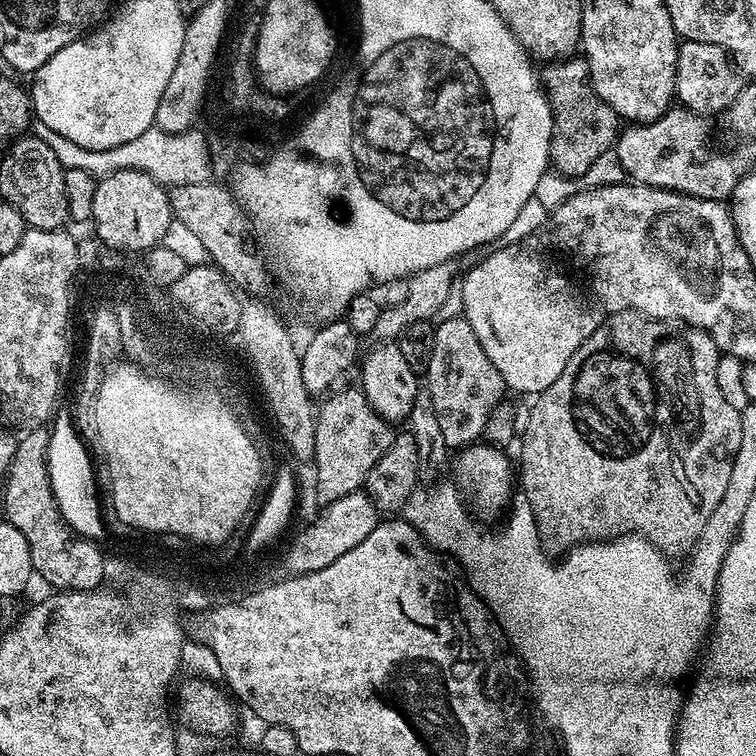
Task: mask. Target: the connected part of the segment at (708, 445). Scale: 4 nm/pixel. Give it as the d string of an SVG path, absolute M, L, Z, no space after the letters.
M631 310L611 313L601 322L598 330L594 330L594 334L590 334L590 338L586 338L586 342L582 342L578 350L574 350L574 358L566 362L566 370L562 370L555 382L546 386L546 390L531 401L525 432L518 440L518 488L519 491L520 488L524 491L521 492L522 498L530 502L530 510L534 510L540 546L549 556L559 557L577 544L590 540L611 540L613 536L627 534L648 537L661 552L672 558L676 558L679 552L691 553L696 539L702 534L702 530L706 530L706 522L710 522L710 514L714 514L718 502L722 502L722 494L726 494L730 470L738 454L738 445L742 442L741 409L730 406L730 402L722 398L722 390L718 390L716 371L721 355L708 332L692 324L681 324L678 320L655 320Z

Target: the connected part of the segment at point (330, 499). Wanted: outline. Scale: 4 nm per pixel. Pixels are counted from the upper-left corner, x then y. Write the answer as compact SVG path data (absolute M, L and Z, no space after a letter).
M352 388L345 392L333 391L333 396L321 408L319 405L315 413L314 454L311 463L316 464L316 496L324 506L333 504L346 494L361 491L370 470L374 470L378 458L390 450L394 439L393 425L377 415L363 392Z

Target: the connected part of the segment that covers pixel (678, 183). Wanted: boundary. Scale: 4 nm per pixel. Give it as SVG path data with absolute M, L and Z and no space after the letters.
M673 106L668 109L666 114L662 114L662 118L658 118L654 122L625 127L623 131L619 133L618 139L614 145L614 151L618 158L618 162L622 162L622 170L624 171L625 177L627 177L629 181L638 184L649 184L655 188L668 188L672 192L685 192L687 196L697 196L703 200L727 201L735 190L736 183L740 180L741 176L744 175L746 165L744 165L742 157L735 156L732 152L715 152L715 150L712 149L712 136L708 133L708 124L709 121L705 119L705 117L698 115L698 113L691 112L691 110L683 106Z

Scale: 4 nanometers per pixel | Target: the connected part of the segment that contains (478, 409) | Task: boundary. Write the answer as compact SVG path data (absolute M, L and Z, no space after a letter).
M463 315L449 320L441 320L436 324L434 334L434 354L430 354L430 366L426 373L426 391L434 402L434 415L438 417L438 430L442 430L442 438L449 449L459 450L477 443L484 435L486 418L505 399L506 389L502 382L502 374L494 370L494 362L486 358L486 350L482 350L482 342L474 334L470 322L466 322Z

